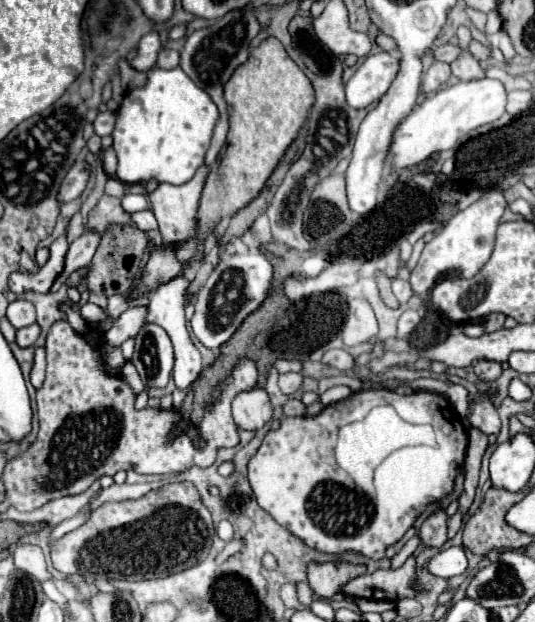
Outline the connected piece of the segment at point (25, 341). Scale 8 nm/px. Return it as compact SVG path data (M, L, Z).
M33 324L33 326L19 328L19 330L17 330L17 344L19 344L21 348L35 346L35 342L37 342L39 334L41 334L41 328L39 328L39 324Z

